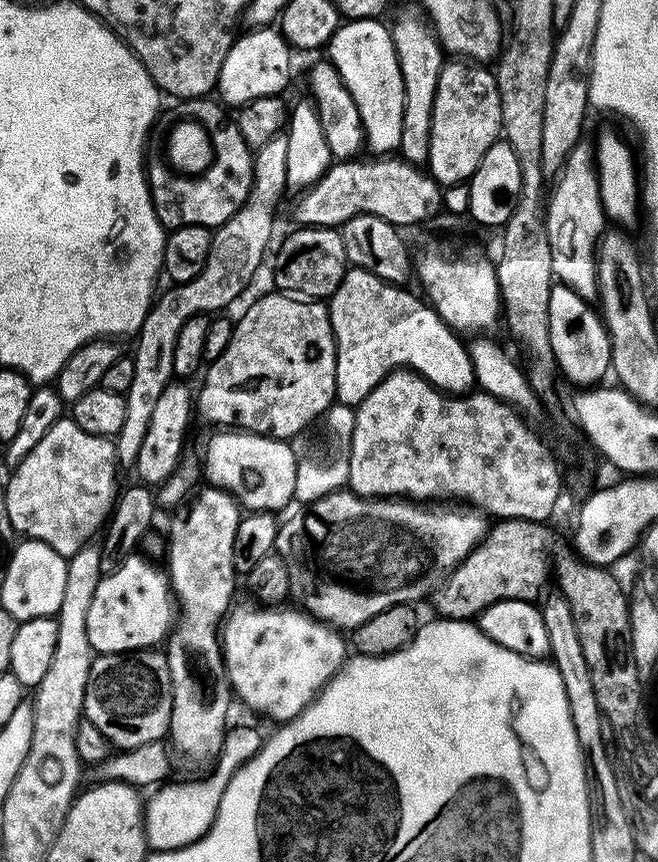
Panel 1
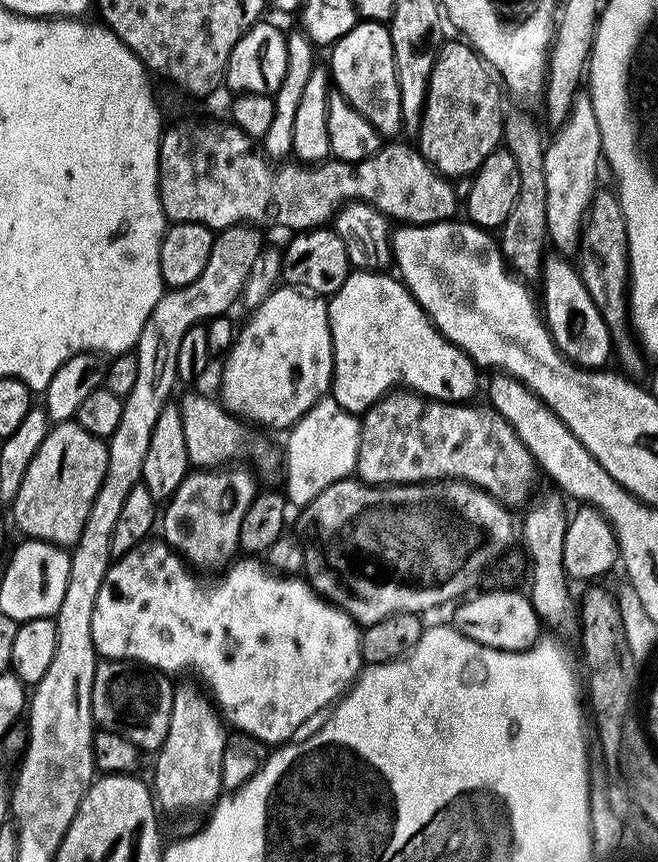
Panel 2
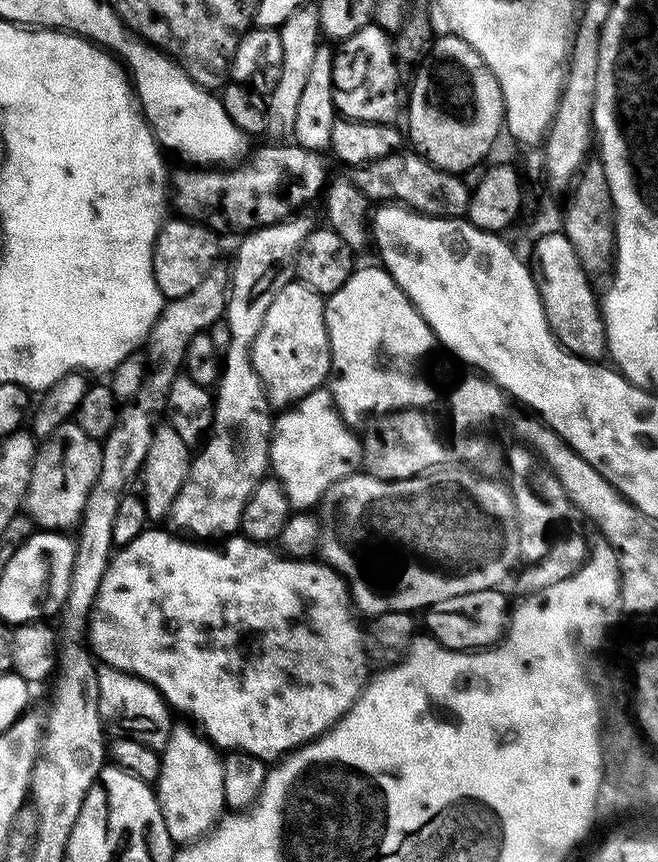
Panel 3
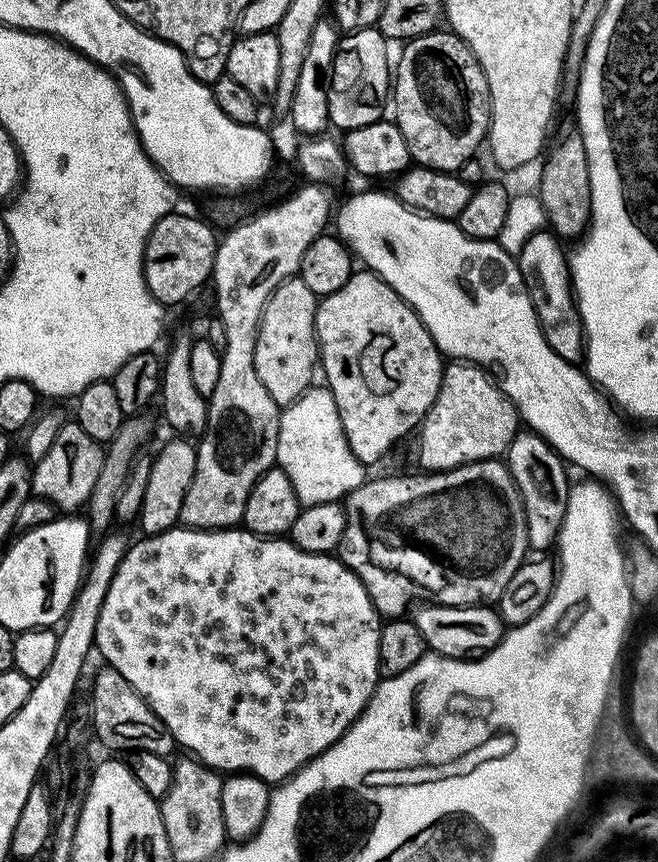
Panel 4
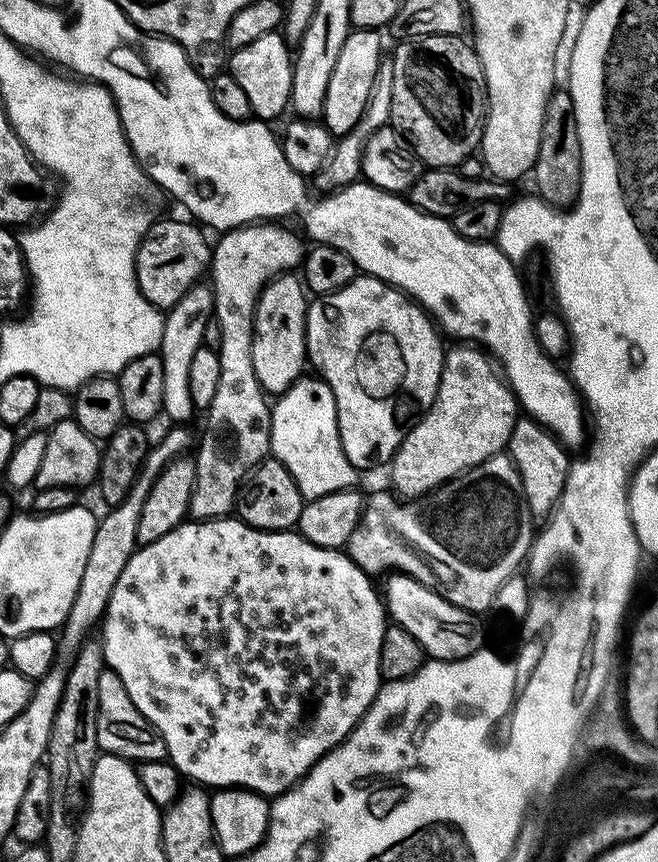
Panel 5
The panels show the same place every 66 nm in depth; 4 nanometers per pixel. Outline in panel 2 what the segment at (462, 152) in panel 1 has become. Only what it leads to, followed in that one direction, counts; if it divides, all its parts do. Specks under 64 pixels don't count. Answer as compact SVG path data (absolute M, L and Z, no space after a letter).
M468 42L461 43L445 43L436 53L418 133L420 155L440 175L449 178L472 176L490 153L501 147L504 139L501 85L484 57Z

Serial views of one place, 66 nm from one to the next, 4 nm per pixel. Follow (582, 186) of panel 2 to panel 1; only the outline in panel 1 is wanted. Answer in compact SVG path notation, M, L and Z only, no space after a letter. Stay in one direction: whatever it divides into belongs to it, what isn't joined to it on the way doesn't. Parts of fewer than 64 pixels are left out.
M577 143L566 158L546 196L546 238L550 242L553 277L589 302L597 299L596 246L606 230L604 201L600 198L600 179L590 143Z

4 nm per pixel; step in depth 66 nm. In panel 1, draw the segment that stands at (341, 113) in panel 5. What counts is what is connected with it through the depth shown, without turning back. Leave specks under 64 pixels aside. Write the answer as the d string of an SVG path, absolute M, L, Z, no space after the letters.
M375 18L341 23L326 45L326 56L338 70L346 90L350 90L354 106L358 106L367 147L372 147L376 154L392 154L399 149L402 138L404 91L392 33L383 22Z

